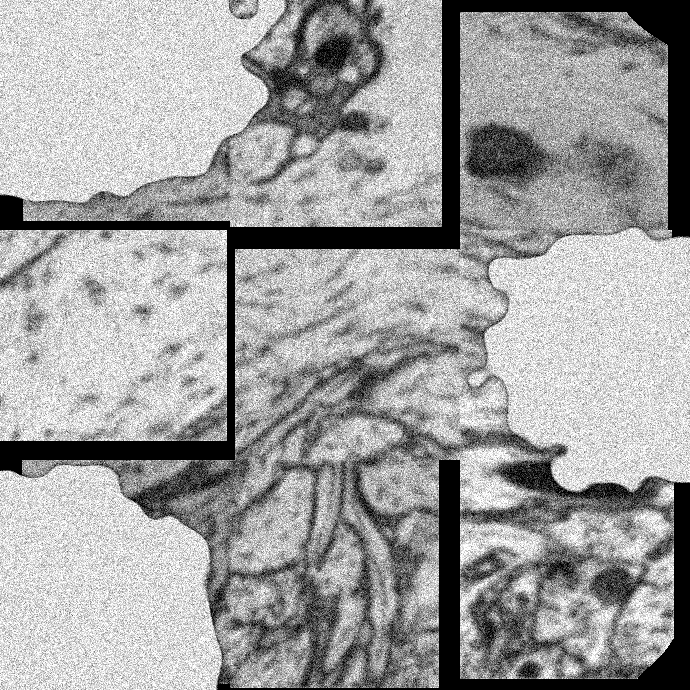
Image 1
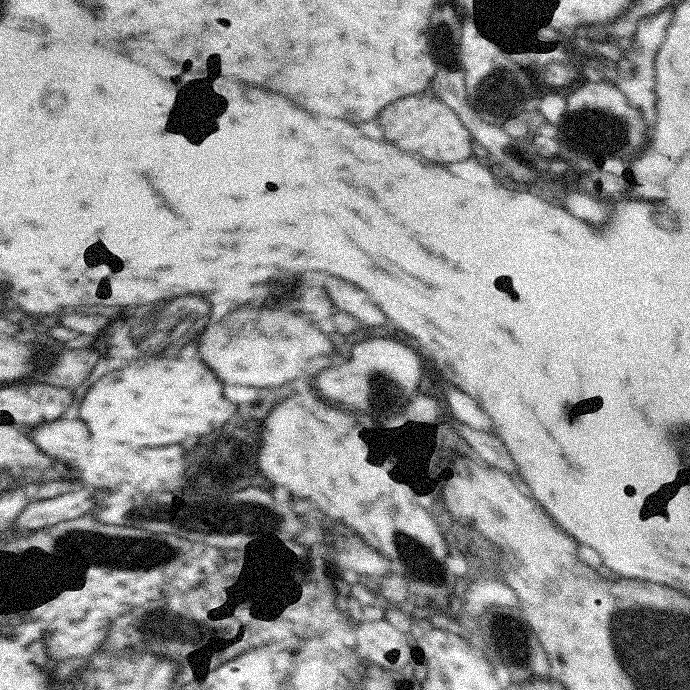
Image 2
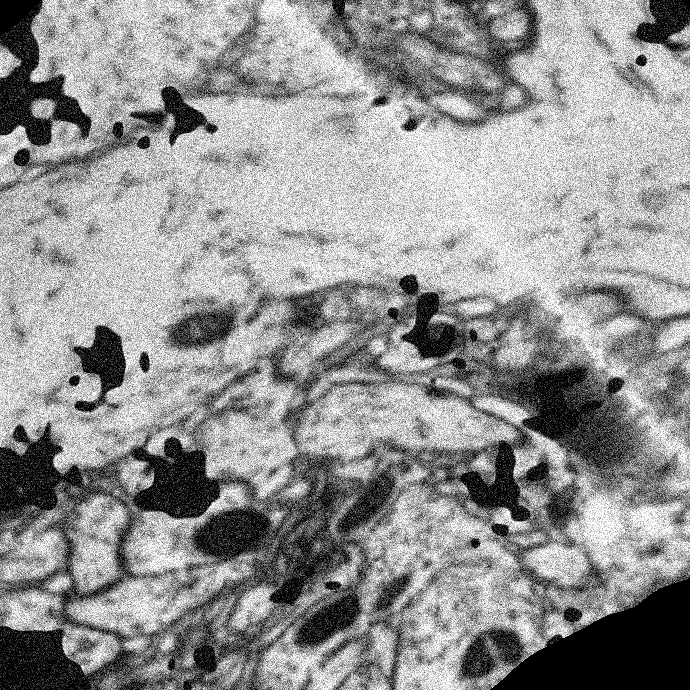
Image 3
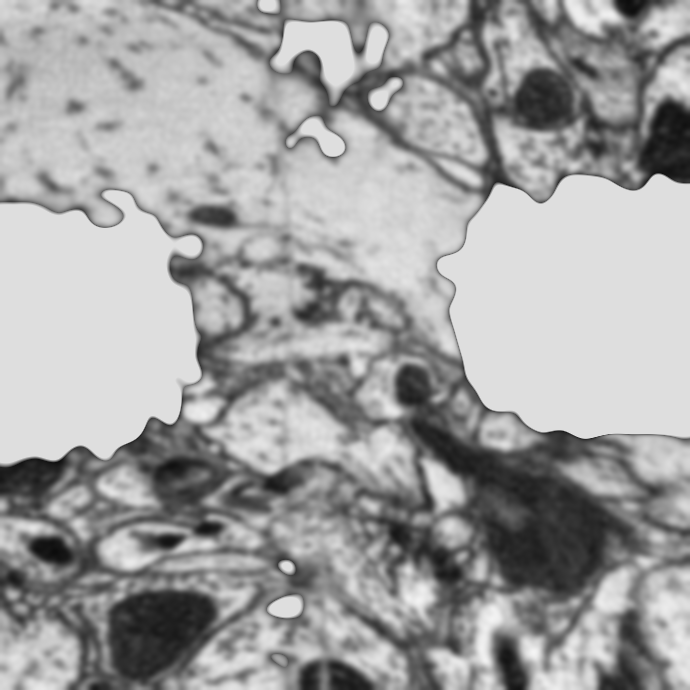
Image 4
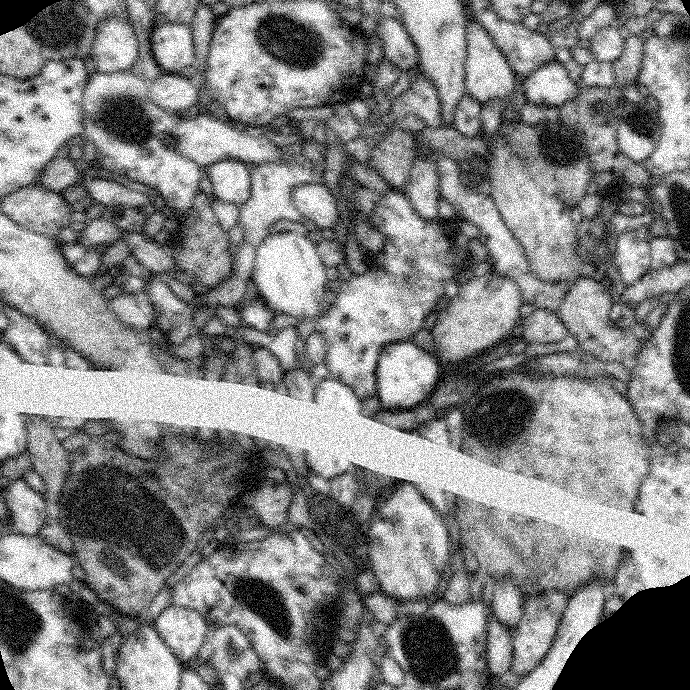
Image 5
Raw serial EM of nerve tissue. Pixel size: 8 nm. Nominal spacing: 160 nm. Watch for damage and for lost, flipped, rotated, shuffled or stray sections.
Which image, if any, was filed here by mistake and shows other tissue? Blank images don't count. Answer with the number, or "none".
5

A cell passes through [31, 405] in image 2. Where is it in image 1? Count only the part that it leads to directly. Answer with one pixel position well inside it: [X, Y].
[228, 637]

